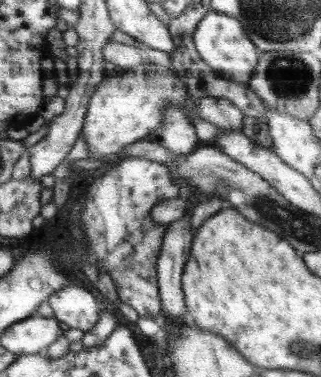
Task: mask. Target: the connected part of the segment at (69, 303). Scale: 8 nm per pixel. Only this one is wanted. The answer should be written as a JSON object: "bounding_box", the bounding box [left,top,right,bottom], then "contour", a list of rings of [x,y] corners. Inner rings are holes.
{"bounding_box":[48,284,99,333],"contour":[[[71,284],[54,292],[48,299],[54,317],[70,328],[81,329],[86,333],[98,320],[99,302],[96,292]]]}

